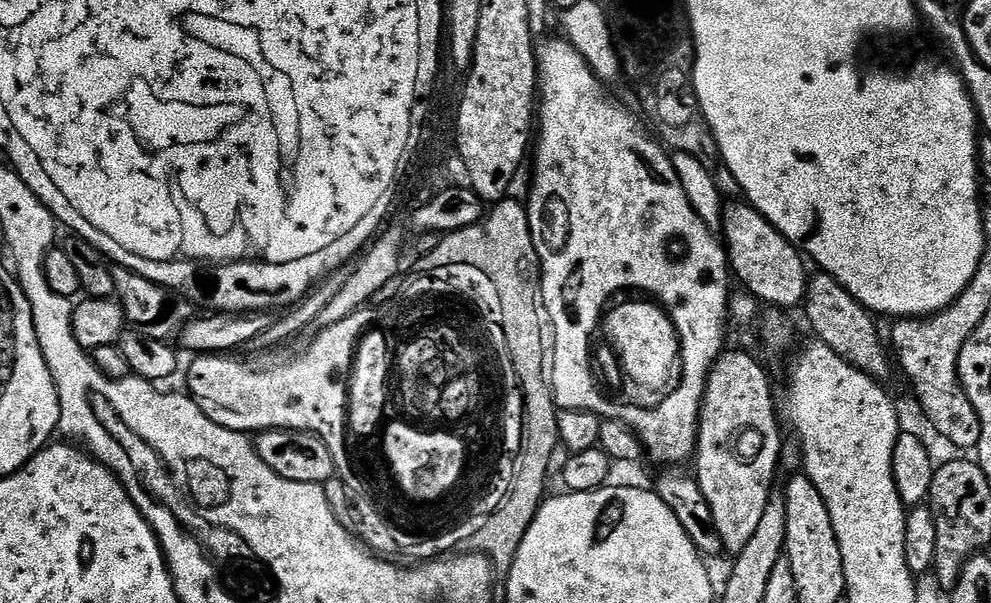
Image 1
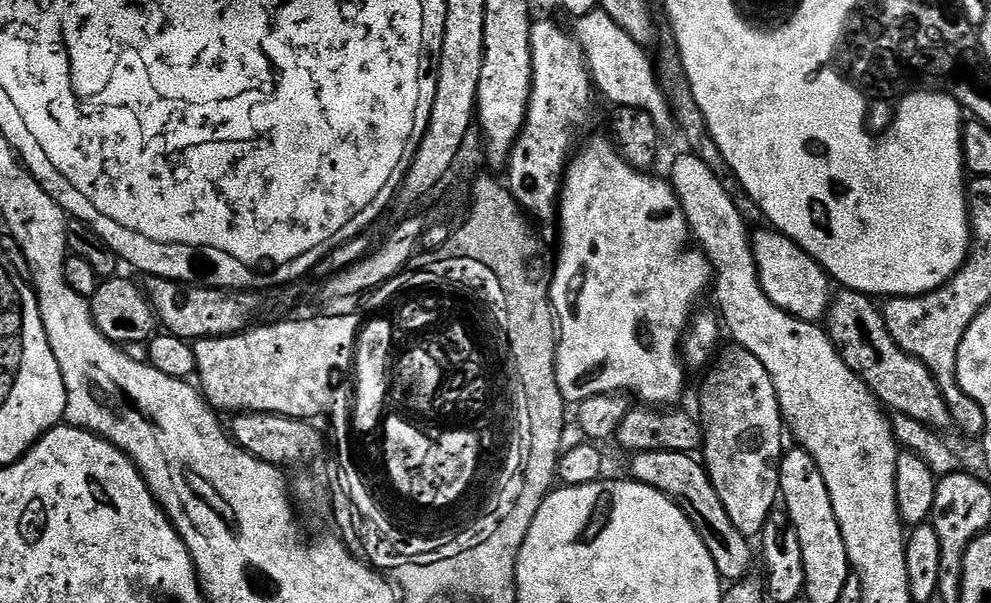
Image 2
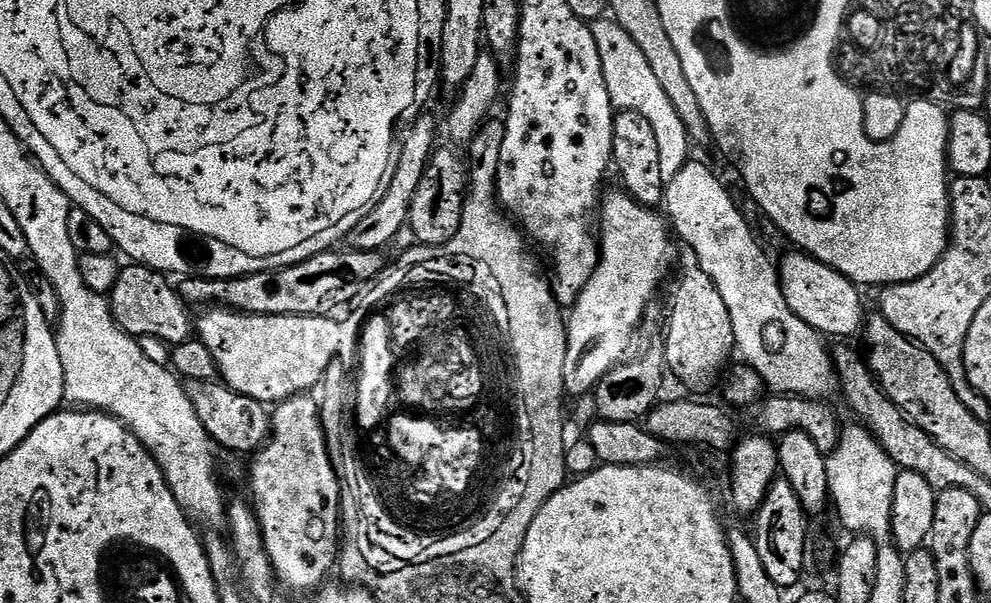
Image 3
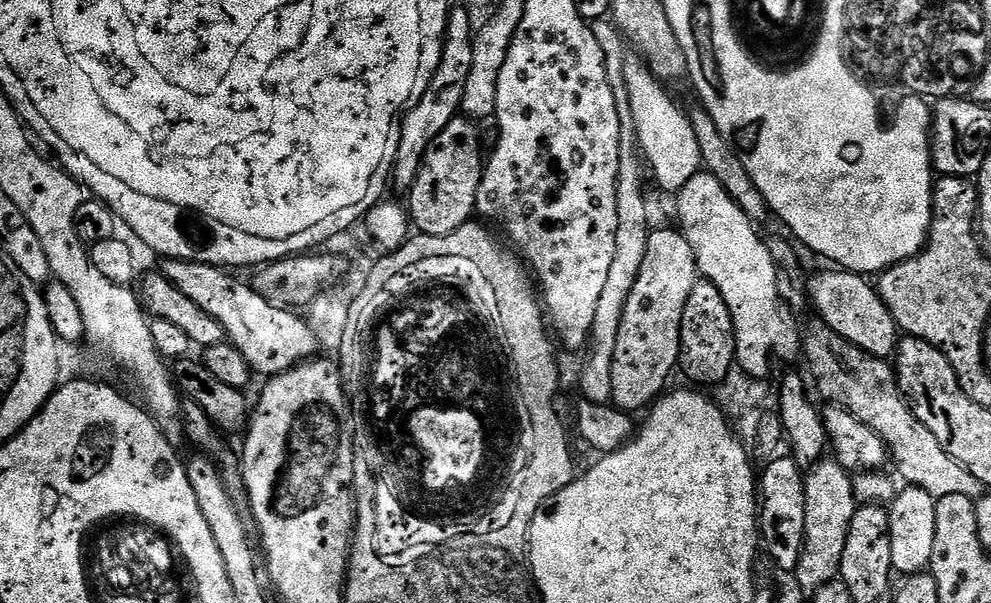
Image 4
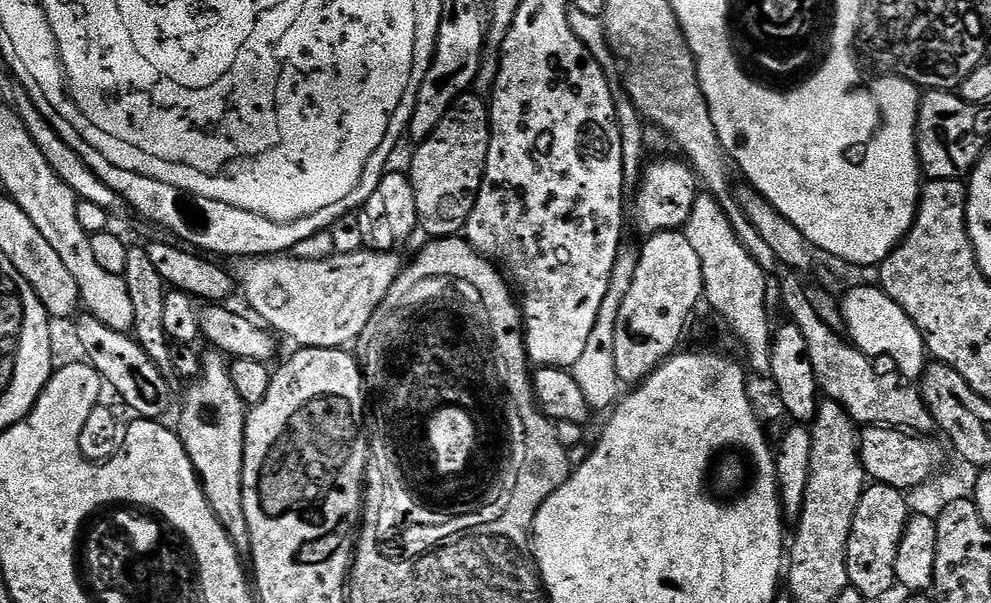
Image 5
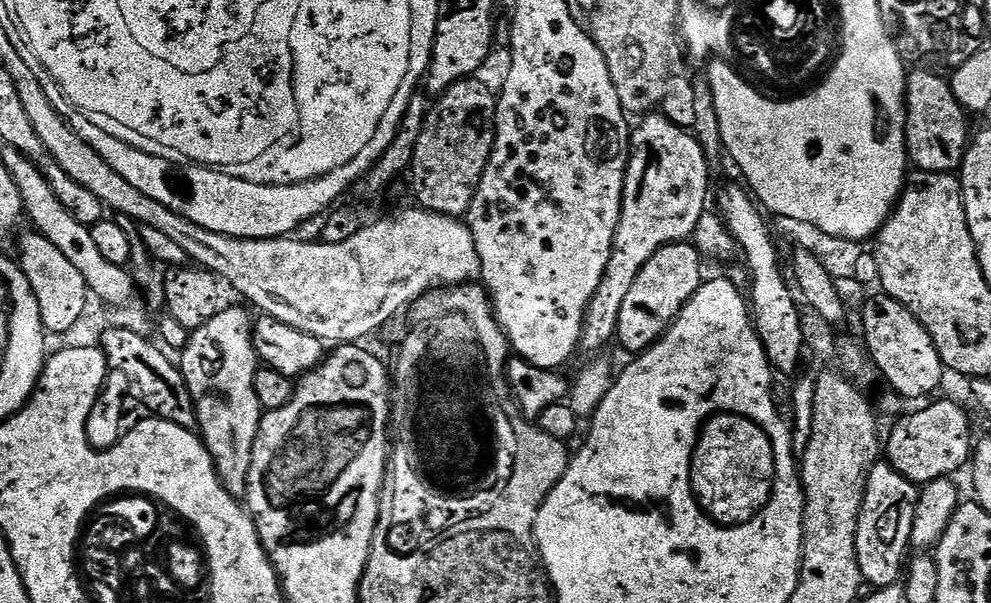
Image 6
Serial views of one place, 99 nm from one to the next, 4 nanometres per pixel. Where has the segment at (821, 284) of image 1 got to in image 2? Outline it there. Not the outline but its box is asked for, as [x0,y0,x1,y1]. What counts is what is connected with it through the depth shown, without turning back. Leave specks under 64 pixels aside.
[826,290,952,430]

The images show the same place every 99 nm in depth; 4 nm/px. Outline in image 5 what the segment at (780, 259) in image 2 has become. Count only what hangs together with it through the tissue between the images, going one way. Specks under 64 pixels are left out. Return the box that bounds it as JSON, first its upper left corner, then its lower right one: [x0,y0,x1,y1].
[839,288,926,382]

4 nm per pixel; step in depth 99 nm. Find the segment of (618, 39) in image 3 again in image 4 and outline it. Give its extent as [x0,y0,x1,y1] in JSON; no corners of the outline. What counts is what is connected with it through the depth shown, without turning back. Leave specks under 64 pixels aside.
[624,61,703,194]

